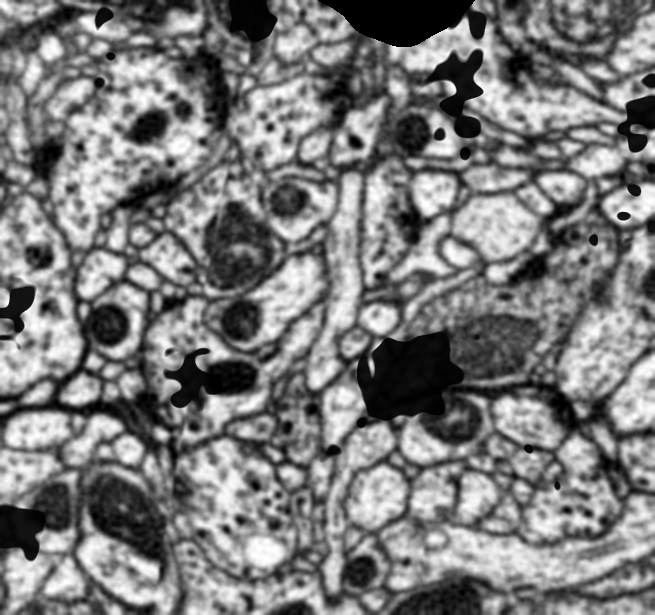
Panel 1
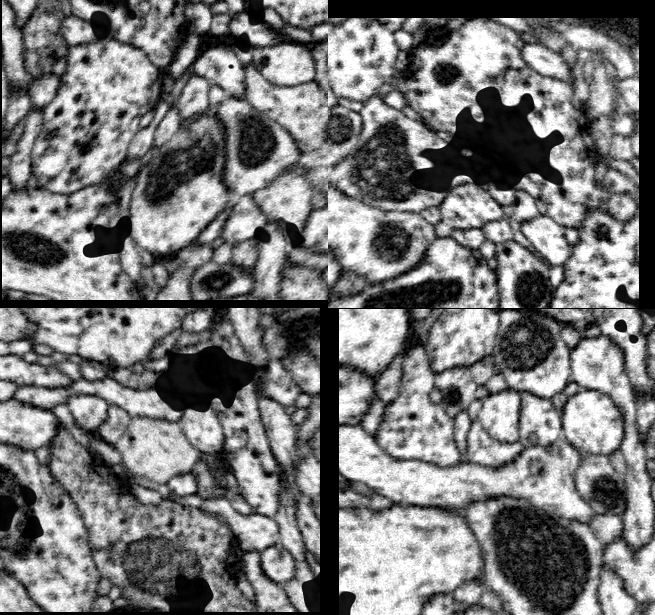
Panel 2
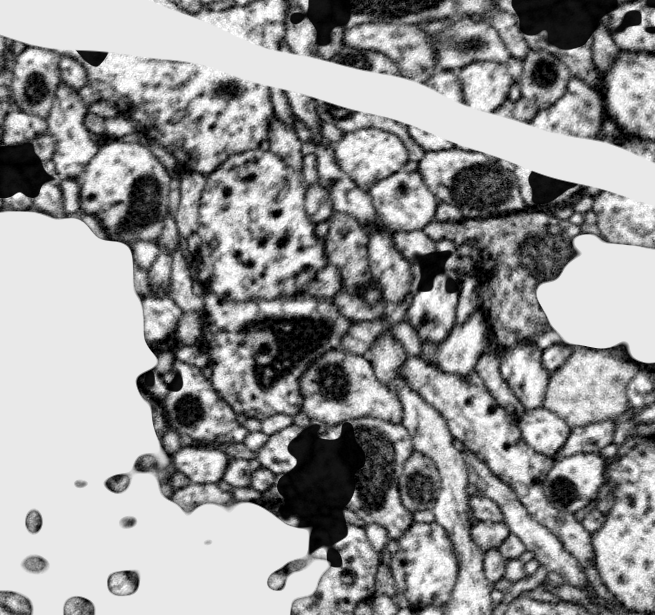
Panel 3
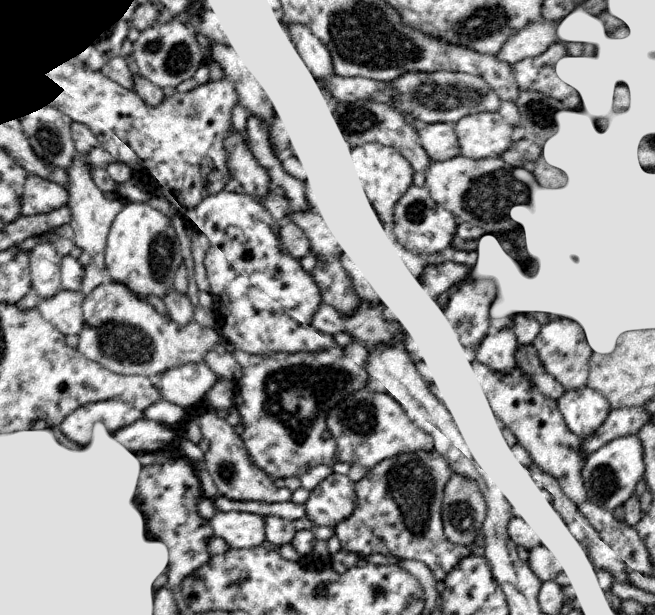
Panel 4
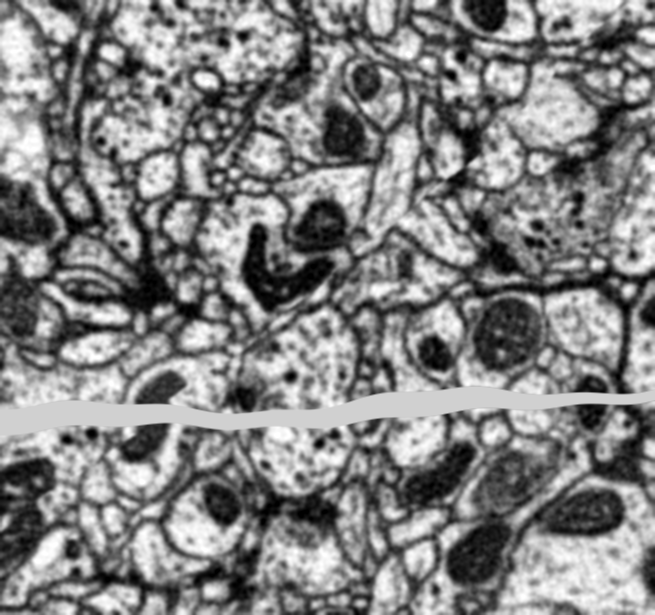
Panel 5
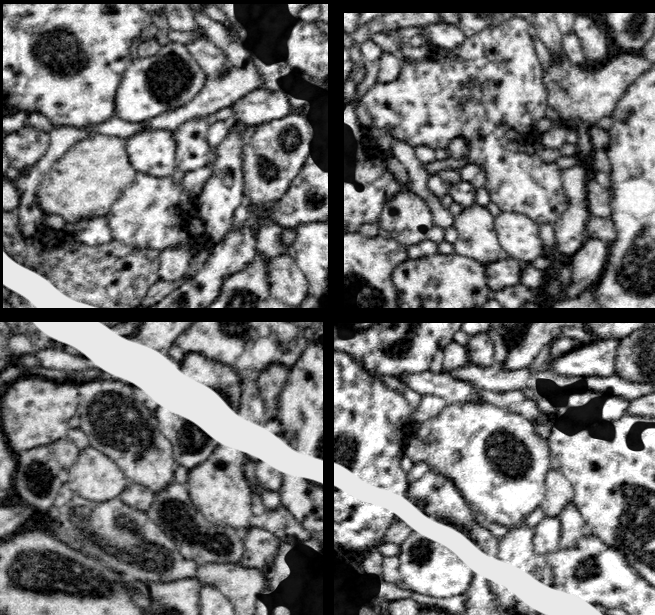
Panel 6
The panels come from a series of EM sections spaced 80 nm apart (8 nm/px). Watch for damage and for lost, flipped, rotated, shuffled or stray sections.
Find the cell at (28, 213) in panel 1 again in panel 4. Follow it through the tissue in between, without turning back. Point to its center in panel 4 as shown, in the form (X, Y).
(167, 491)

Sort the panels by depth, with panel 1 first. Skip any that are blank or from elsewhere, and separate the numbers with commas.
1, 2, 3, 4, 5, 6

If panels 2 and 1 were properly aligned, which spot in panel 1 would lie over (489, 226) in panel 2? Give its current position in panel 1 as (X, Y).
(152, 272)

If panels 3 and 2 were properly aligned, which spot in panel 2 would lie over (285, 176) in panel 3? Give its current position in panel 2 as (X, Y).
(40, 144)

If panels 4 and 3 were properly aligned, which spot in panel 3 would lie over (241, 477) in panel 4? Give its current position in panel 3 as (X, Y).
(203, 418)

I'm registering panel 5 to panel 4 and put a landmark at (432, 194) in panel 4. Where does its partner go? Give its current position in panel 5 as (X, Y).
(458, 364)

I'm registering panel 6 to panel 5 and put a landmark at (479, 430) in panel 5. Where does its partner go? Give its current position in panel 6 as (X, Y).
(152, 491)

